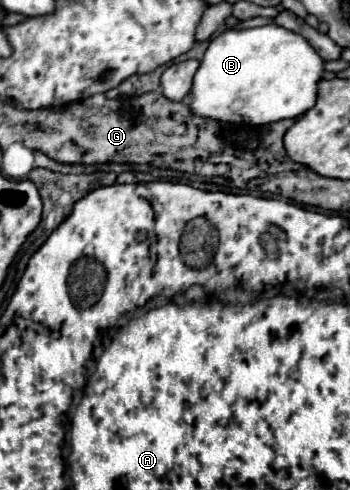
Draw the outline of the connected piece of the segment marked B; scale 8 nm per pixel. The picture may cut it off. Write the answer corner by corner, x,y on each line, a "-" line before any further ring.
270,24
248,30
220,32
204,52
188,106
194,116
266,126
284,118
298,118
316,104
316,84
324,72
324,60
298,34

